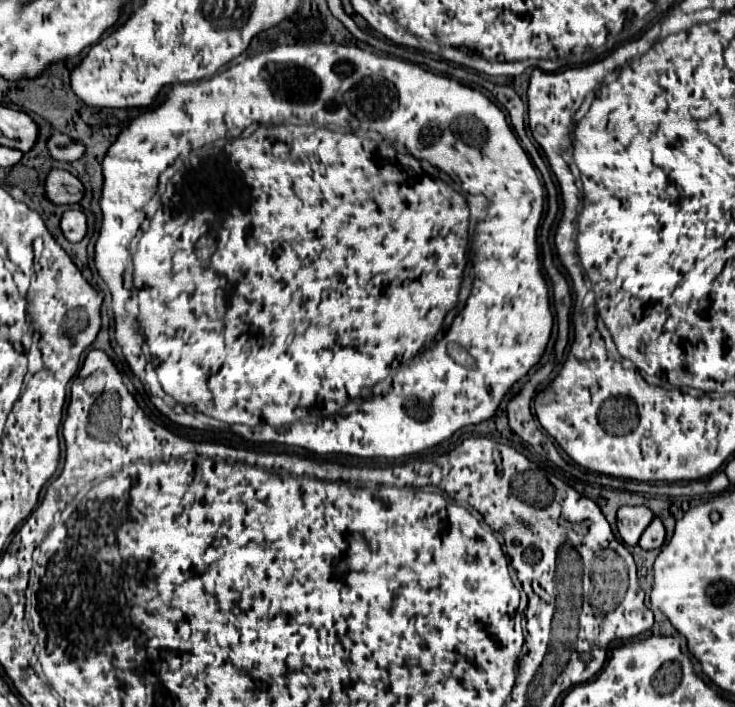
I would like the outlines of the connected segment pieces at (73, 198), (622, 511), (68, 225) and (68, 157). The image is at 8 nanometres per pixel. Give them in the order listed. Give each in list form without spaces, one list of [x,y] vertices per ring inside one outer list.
[[[52,169],[46,177],[44,197],[54,205],[74,205],[84,197],[84,187],[68,171]]]
[[[620,507],[616,513],[616,525],[626,545],[636,545],[642,531],[650,525],[654,513],[648,507]]]
[[[68,209],[60,219],[60,227],[70,243],[78,243],[86,235],[86,217],[78,209]]]
[[[52,133],[50,139],[46,141],[46,147],[48,147],[50,155],[58,161],[76,161],[84,153],[82,143],[74,141],[68,135],[62,135],[62,133]]]

